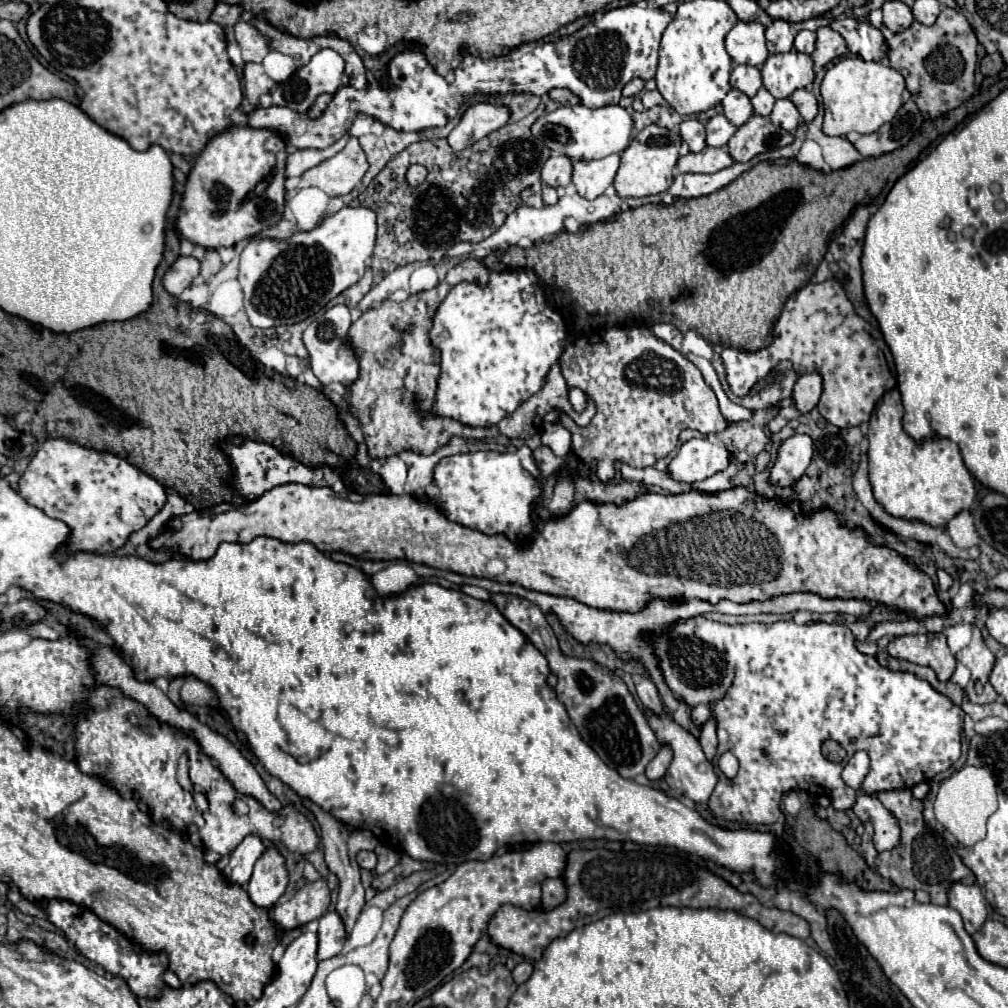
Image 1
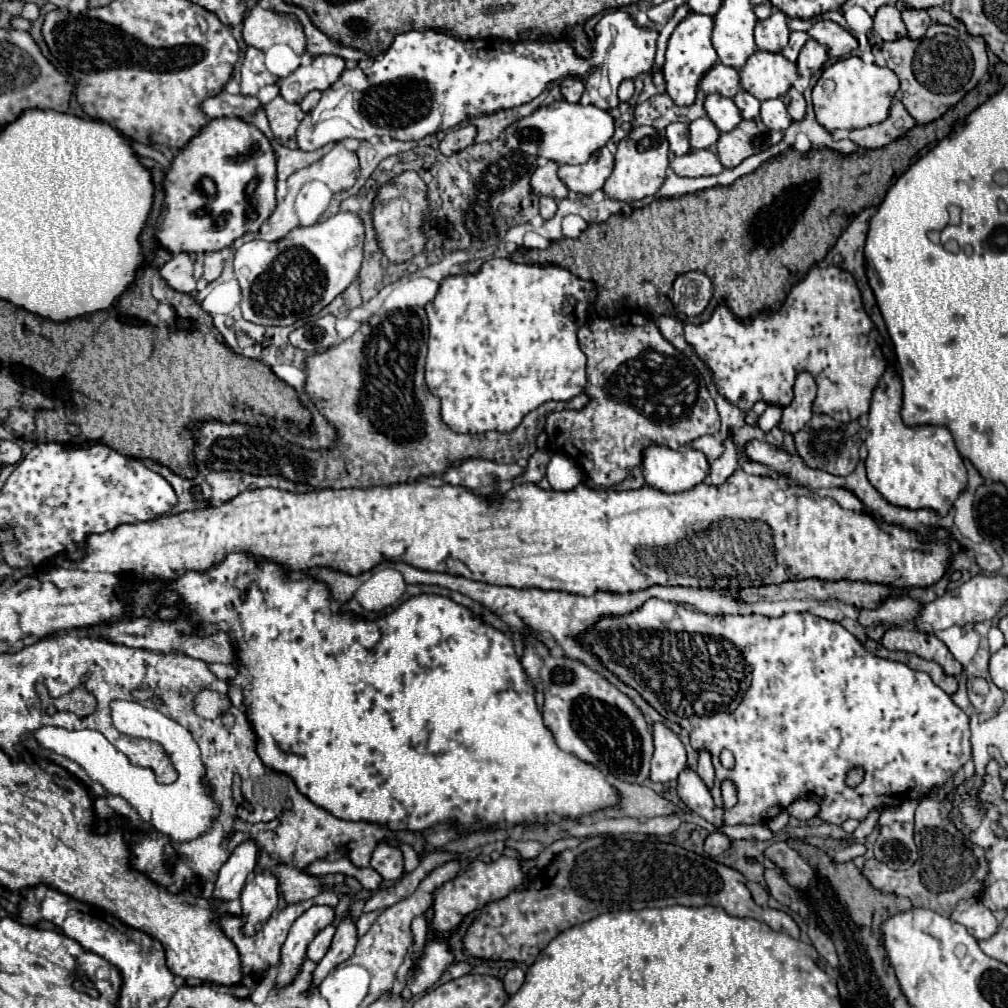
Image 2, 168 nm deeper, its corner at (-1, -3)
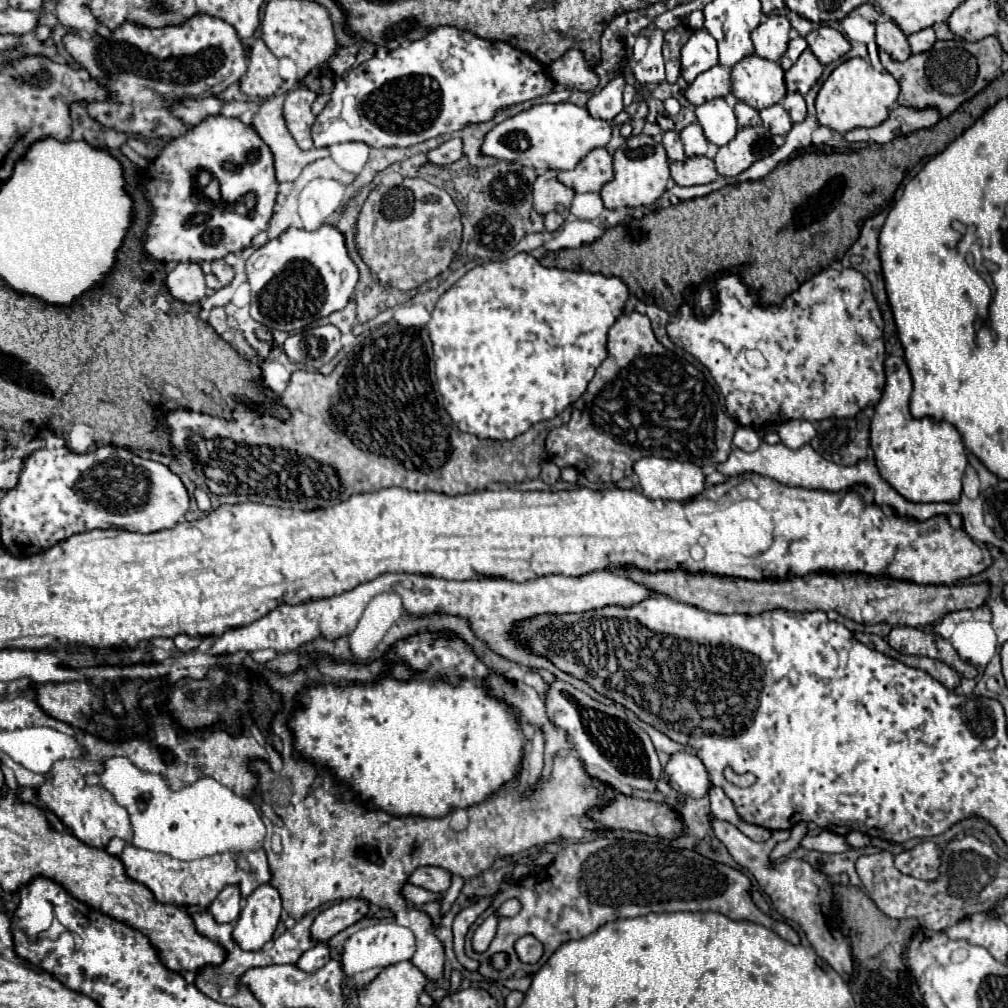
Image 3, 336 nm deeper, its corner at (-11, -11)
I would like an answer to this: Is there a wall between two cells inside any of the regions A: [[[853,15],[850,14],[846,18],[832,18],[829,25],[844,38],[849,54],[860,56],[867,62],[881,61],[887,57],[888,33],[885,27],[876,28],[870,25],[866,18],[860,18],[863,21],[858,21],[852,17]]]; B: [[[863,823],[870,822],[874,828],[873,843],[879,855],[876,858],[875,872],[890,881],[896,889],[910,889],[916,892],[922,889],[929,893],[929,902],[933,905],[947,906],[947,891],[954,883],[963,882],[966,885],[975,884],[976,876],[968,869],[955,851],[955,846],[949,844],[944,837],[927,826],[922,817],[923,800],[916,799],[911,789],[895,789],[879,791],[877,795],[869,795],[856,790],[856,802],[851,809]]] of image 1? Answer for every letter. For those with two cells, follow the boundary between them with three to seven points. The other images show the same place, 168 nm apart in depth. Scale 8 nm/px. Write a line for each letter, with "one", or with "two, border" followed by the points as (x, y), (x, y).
A: one
B: two, border (877, 795), (881, 804), (896, 819), (899, 828), (898, 844), (879, 852)

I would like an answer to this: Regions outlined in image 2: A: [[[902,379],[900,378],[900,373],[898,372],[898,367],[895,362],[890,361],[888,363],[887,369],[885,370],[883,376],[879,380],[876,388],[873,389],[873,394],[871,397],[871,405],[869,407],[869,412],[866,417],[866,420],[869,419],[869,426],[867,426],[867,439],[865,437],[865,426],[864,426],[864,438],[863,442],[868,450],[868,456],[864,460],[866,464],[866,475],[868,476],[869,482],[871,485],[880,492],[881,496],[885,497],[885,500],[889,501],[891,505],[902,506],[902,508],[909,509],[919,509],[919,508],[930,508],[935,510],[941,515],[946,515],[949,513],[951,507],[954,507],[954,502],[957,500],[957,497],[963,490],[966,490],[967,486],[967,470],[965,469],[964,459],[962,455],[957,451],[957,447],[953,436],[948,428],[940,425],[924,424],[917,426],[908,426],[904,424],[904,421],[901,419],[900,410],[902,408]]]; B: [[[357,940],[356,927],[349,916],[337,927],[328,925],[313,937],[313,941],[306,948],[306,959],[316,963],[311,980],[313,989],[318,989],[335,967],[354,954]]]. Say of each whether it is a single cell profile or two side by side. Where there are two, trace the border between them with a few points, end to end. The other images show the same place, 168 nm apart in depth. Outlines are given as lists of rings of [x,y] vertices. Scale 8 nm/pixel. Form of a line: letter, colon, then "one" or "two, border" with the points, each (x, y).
A: one
B: two, border (336, 927), (328, 948), (315, 962)

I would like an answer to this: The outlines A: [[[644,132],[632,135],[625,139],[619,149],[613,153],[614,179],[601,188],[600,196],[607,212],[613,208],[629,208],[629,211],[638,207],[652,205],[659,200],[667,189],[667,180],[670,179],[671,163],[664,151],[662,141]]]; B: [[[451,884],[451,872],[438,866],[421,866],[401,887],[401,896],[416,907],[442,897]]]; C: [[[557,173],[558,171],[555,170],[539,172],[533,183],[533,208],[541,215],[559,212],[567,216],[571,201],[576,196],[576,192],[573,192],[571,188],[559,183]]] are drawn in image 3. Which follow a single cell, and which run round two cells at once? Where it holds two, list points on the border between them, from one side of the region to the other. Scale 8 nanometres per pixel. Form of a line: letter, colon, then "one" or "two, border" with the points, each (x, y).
A: one
B: two, border (408, 883), (410, 882), (429, 891), (442, 894)
C: one

